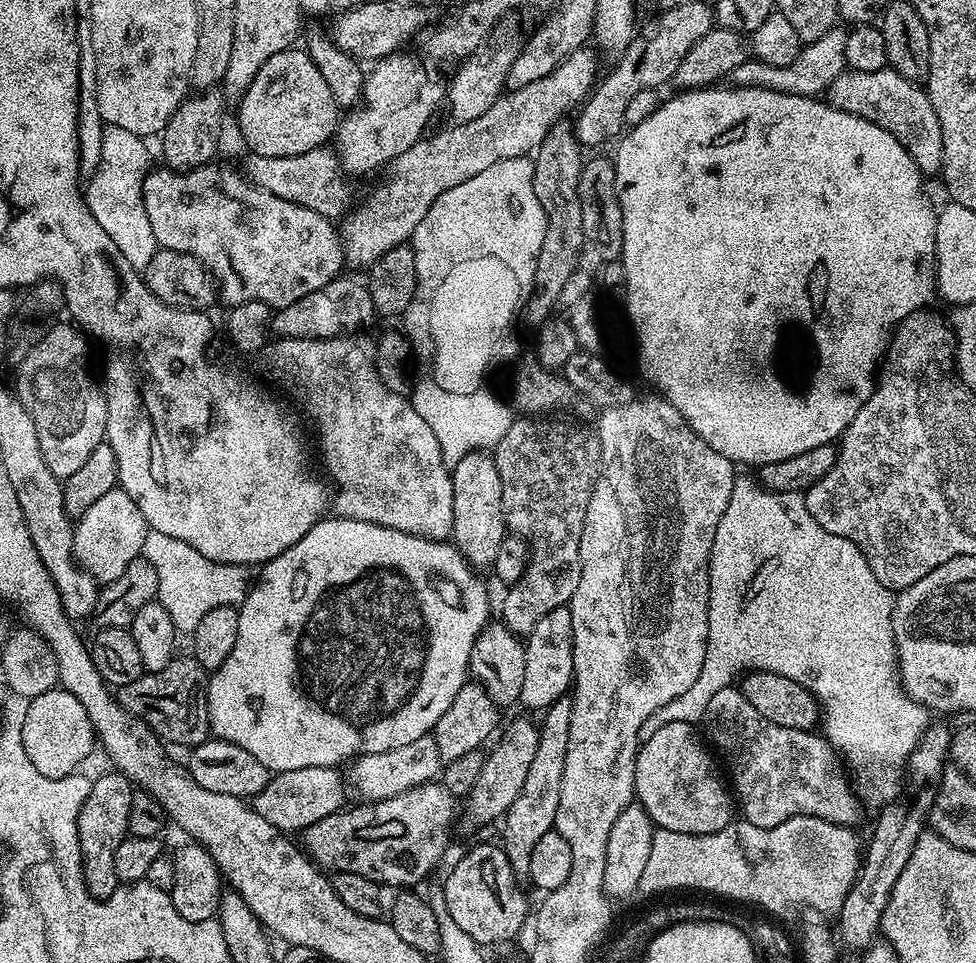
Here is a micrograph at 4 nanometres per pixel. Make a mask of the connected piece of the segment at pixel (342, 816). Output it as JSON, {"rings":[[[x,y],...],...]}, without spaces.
{"rings":[[[439,782],[420,784],[400,796],[362,802],[358,808],[349,807],[314,822],[314,826],[305,828],[302,833],[302,848],[321,869],[329,873],[349,872],[362,874],[362,878],[372,881],[377,886],[384,884],[402,884],[398,886],[416,886],[419,880],[427,878],[435,870],[436,863],[444,856],[444,847],[448,844],[448,831],[454,828],[457,819],[457,797],[447,792]]]}

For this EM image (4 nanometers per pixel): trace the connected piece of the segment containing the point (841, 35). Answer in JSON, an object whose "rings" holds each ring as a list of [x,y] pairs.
{"rings":[[[837,26],[832,28],[826,34],[822,34],[822,38],[818,38],[818,42],[803,45],[798,58],[794,58],[794,62],[790,62],[790,66],[770,66],[766,62],[755,58],[746,59],[742,62],[742,66],[738,66],[732,71],[731,83],[738,88],[765,88],[766,90],[778,90],[782,94],[819,97],[821,94],[827,93],[828,88],[834,82],[834,78],[838,78],[838,74],[842,74],[846,70],[846,40],[848,34],[849,29],[847,27]]]}

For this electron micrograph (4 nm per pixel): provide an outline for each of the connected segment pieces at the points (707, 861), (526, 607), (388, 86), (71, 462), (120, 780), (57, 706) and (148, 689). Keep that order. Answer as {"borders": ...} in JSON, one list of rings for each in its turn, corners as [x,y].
{"borders":[[[[795,816],[773,828],[759,828],[740,818],[716,833],[701,836],[657,827],[652,833],[650,858],[646,858],[646,867],[642,869],[639,891],[652,896],[667,888],[701,888],[728,900],[769,908],[772,912],[779,908],[809,908],[812,912],[835,917],[862,863],[862,840],[860,844],[852,831],[851,827],[832,824],[818,816]]],[[[516,418],[513,419],[512,425],[506,432],[506,436],[495,446],[494,455],[496,465],[498,466],[498,478],[502,478],[502,506],[504,507],[504,527],[513,536],[521,536],[528,544],[528,565],[522,574],[522,578],[518,578],[518,582],[514,582],[507,589],[508,592],[504,596],[504,601],[500,604],[499,619],[505,626],[513,632],[515,636],[521,638],[528,637],[534,630],[534,626],[538,626],[538,622],[542,622],[542,618],[546,618],[546,614],[550,614],[554,610],[571,605],[574,598],[574,590],[578,590],[578,578],[582,578],[582,566],[580,565],[580,543],[582,542],[582,526],[586,526],[586,510],[590,506],[590,498],[592,497],[592,487],[595,486],[596,480],[600,477],[600,437],[595,431],[592,432],[588,428],[579,428],[576,424],[563,424],[560,420],[550,420],[554,418]]],[[[404,55],[383,56],[367,69],[363,103],[339,121],[334,135],[334,151],[341,168],[353,177],[362,172],[372,172],[375,168],[383,169],[391,165],[398,154],[406,154],[406,150],[425,135],[424,127],[432,111],[439,104],[441,107],[445,99],[445,85],[439,84],[414,57]]],[[[59,322],[14,368],[14,391],[34,422],[42,458],[61,478],[77,472],[106,440],[106,398],[97,377],[95,380],[88,369],[88,343],[89,337],[79,327]]],[[[111,770],[104,777],[92,782],[90,794],[78,814],[76,839],[80,841],[80,862],[84,866],[84,884],[95,900],[105,900],[112,896],[121,883],[114,870],[114,854],[118,846],[128,835],[130,818],[130,798],[134,791],[132,781],[120,772]]],[[[59,686],[27,701],[20,740],[30,764],[46,778],[73,775],[77,763],[96,746],[95,732],[82,702]]],[[[191,654],[177,655],[157,672],[145,672],[134,678],[134,682],[115,689],[114,695],[130,715],[138,717],[154,735],[169,745],[195,746],[209,739],[206,670]]]]}

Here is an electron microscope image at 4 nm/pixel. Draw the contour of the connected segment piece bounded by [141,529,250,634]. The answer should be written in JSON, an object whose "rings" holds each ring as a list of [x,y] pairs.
{"rings":[[[149,529],[141,557],[154,567],[158,575],[157,601],[169,614],[177,631],[190,634],[206,614],[218,606],[237,607],[250,587],[247,567],[240,564],[215,564],[181,539],[170,538],[161,531]]]}

